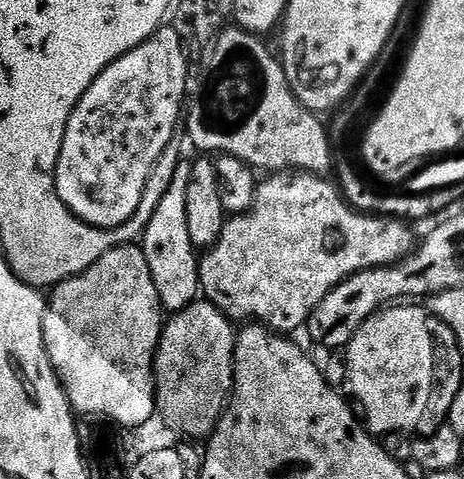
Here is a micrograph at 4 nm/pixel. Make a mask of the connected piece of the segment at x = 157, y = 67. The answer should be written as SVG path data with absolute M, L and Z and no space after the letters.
M163 25L144 44L130 49L108 66L81 97L66 124L54 178L61 201L83 221L98 228L114 228L135 213L152 167L177 134L188 85L188 67L190 61L179 33L172 25Z

